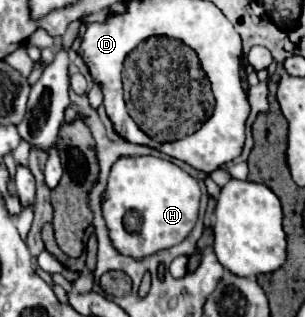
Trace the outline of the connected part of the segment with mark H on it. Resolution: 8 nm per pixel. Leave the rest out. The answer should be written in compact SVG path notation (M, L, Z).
M123 156L111 166L107 192L103 194L103 216L113 246L133 258L171 248L191 232L199 210L199 182L177 164L157 156Z

